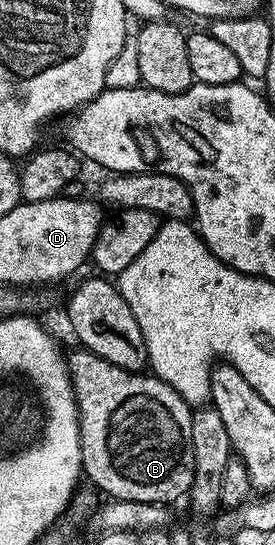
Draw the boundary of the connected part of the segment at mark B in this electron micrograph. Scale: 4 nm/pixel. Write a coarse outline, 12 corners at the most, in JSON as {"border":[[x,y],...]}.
{"border":[[66,361],[83,477],[173,504],[194,480],[189,406],[151,372]]}

